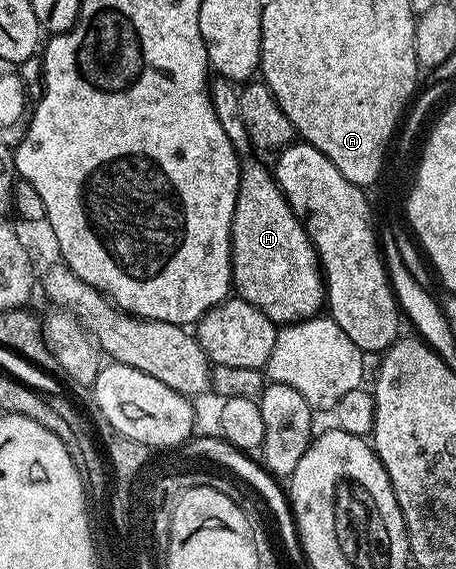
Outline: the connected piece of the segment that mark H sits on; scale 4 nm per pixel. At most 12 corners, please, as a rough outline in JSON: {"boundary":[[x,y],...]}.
{"boundary":[[240,166],[235,296],[278,327],[317,316],[326,274],[273,170]]}

